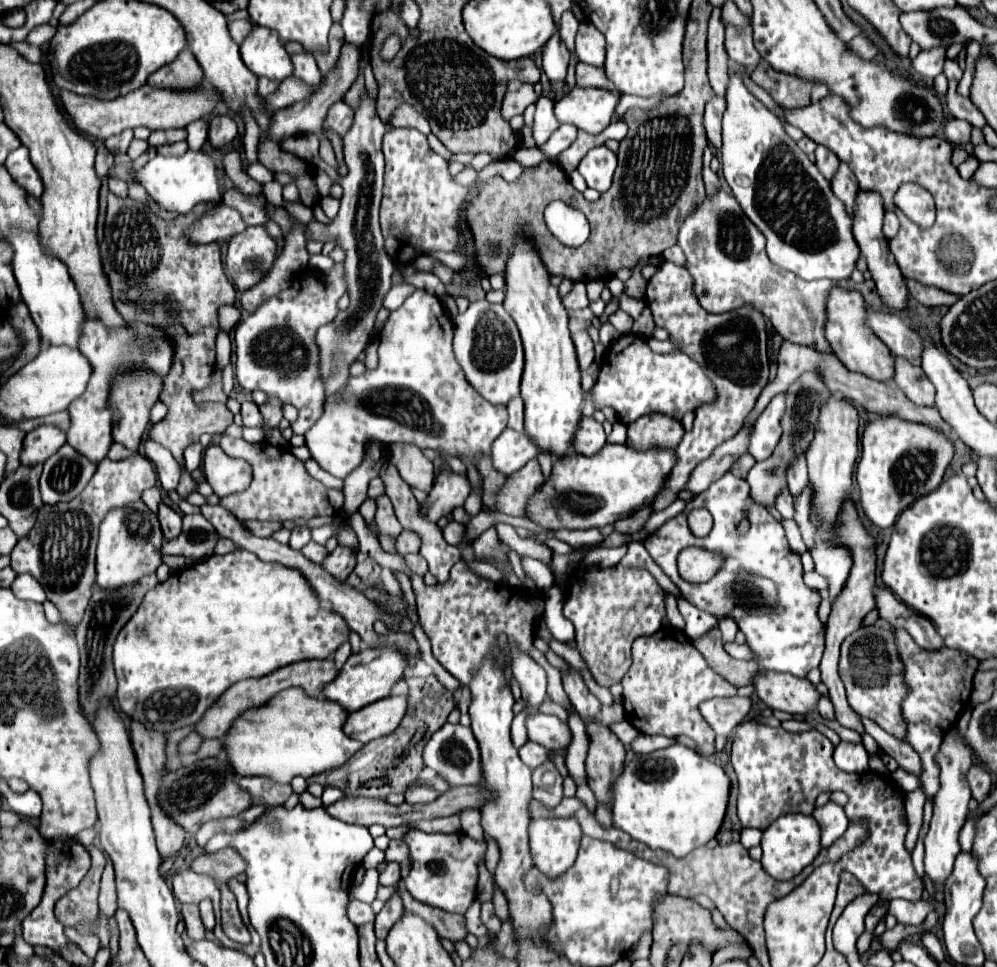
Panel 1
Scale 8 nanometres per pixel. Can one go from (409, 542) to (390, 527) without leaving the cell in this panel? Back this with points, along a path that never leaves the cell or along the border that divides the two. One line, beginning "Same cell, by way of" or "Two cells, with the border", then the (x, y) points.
Two cells, with the border (401, 555), (398, 552), (398, 550), (396, 550), (395, 547), (393, 547), (393, 543), (395, 542), (395, 539), (400, 535), (400, 532), (403, 529)

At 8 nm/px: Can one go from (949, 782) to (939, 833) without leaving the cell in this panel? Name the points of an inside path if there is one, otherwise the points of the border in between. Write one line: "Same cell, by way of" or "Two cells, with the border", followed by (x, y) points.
Same cell, by way of (944, 808)

